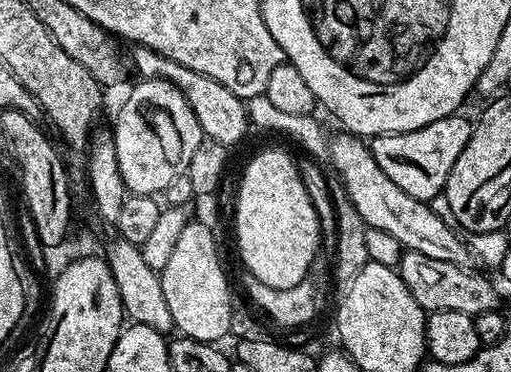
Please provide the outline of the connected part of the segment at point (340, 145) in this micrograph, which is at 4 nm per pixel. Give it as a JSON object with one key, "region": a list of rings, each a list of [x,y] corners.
{"region":[[[339,131],[339,136],[332,135],[328,140],[328,159],[334,163],[338,171],[341,187],[346,189],[348,198],[356,210],[360,210],[360,218],[364,218],[367,228],[384,230],[384,234],[392,234],[402,244],[403,249],[420,254],[428,254],[428,258],[440,262],[452,262],[462,268],[470,268],[472,253],[469,243],[458,237],[459,233],[453,227],[445,224],[435,214],[431,205],[425,200],[412,198],[376,162],[370,145],[361,136],[355,136],[352,132]]]}

